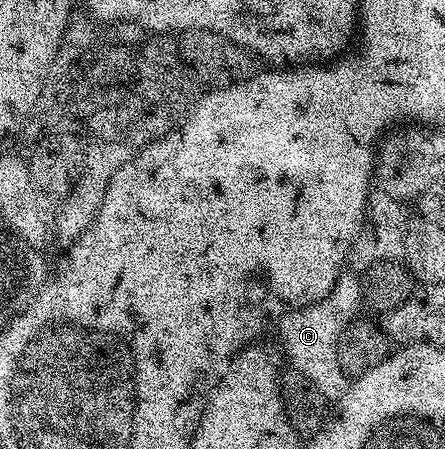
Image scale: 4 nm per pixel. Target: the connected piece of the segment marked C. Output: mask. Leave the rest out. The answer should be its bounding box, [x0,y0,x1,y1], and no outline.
[278,273,364,400]

